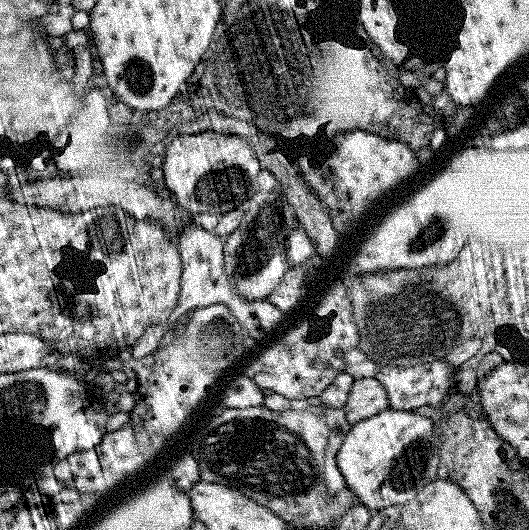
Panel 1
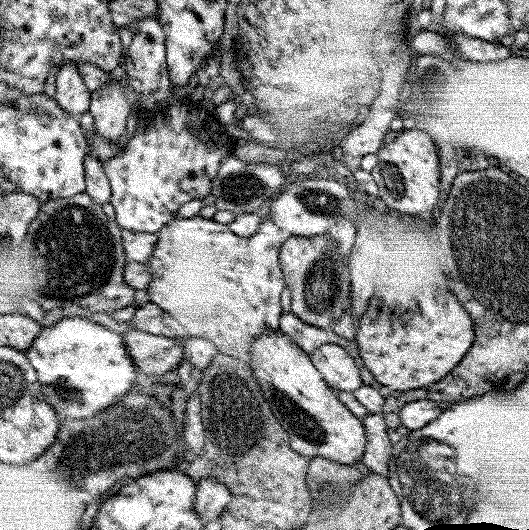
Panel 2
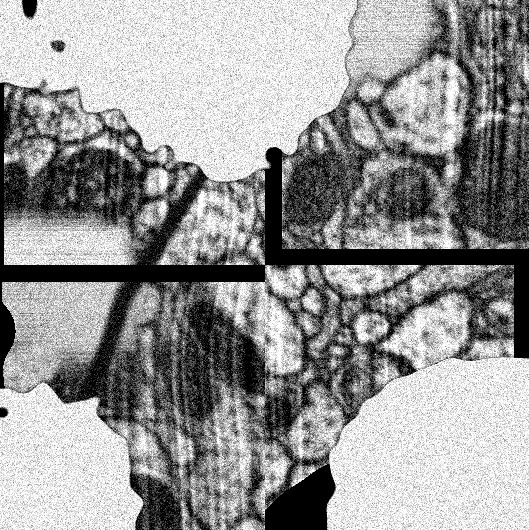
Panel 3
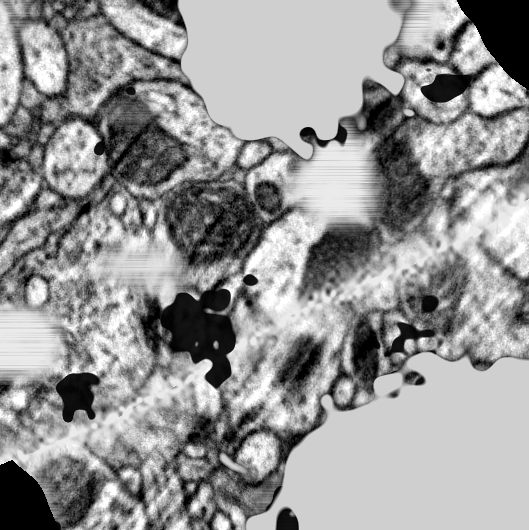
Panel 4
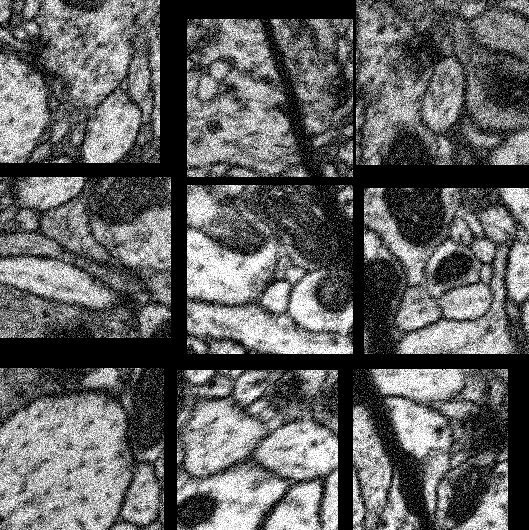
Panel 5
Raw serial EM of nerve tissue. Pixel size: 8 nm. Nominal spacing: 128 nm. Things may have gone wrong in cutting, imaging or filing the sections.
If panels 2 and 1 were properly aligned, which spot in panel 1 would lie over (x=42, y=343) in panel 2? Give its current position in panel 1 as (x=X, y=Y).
(x=358, y=492)

